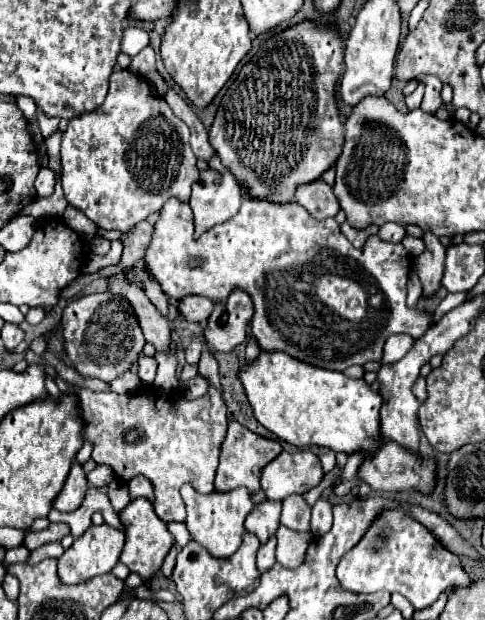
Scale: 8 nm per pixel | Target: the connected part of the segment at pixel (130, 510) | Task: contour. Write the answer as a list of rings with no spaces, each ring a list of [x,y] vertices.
[[[134,499],[130,501],[120,513],[118,513],[122,525],[124,525],[124,533],[126,533],[126,545],[124,551],[120,555],[120,561],[132,571],[138,573],[144,581],[150,579],[160,567],[164,557],[168,555],[170,547],[172,547],[172,533],[166,529],[166,523],[160,521],[160,517],[154,513],[154,507],[150,501],[146,499]]]

